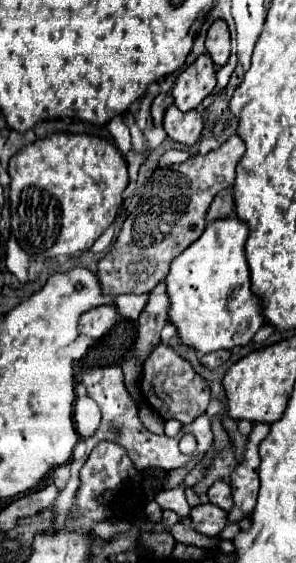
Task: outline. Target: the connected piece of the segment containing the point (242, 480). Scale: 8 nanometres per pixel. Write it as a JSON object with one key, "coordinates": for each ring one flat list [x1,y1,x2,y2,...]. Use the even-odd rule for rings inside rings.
{"coordinates":[[259,422,255,424,249,444,245,450,245,460,237,466,237,470,231,474,231,490,233,490,233,500,235,506,229,512,229,524,225,530,219,534,221,538,235,538,239,534,239,524,241,520,249,520,251,512,257,504,257,492,259,492,259,442,269,434,271,424]]}

